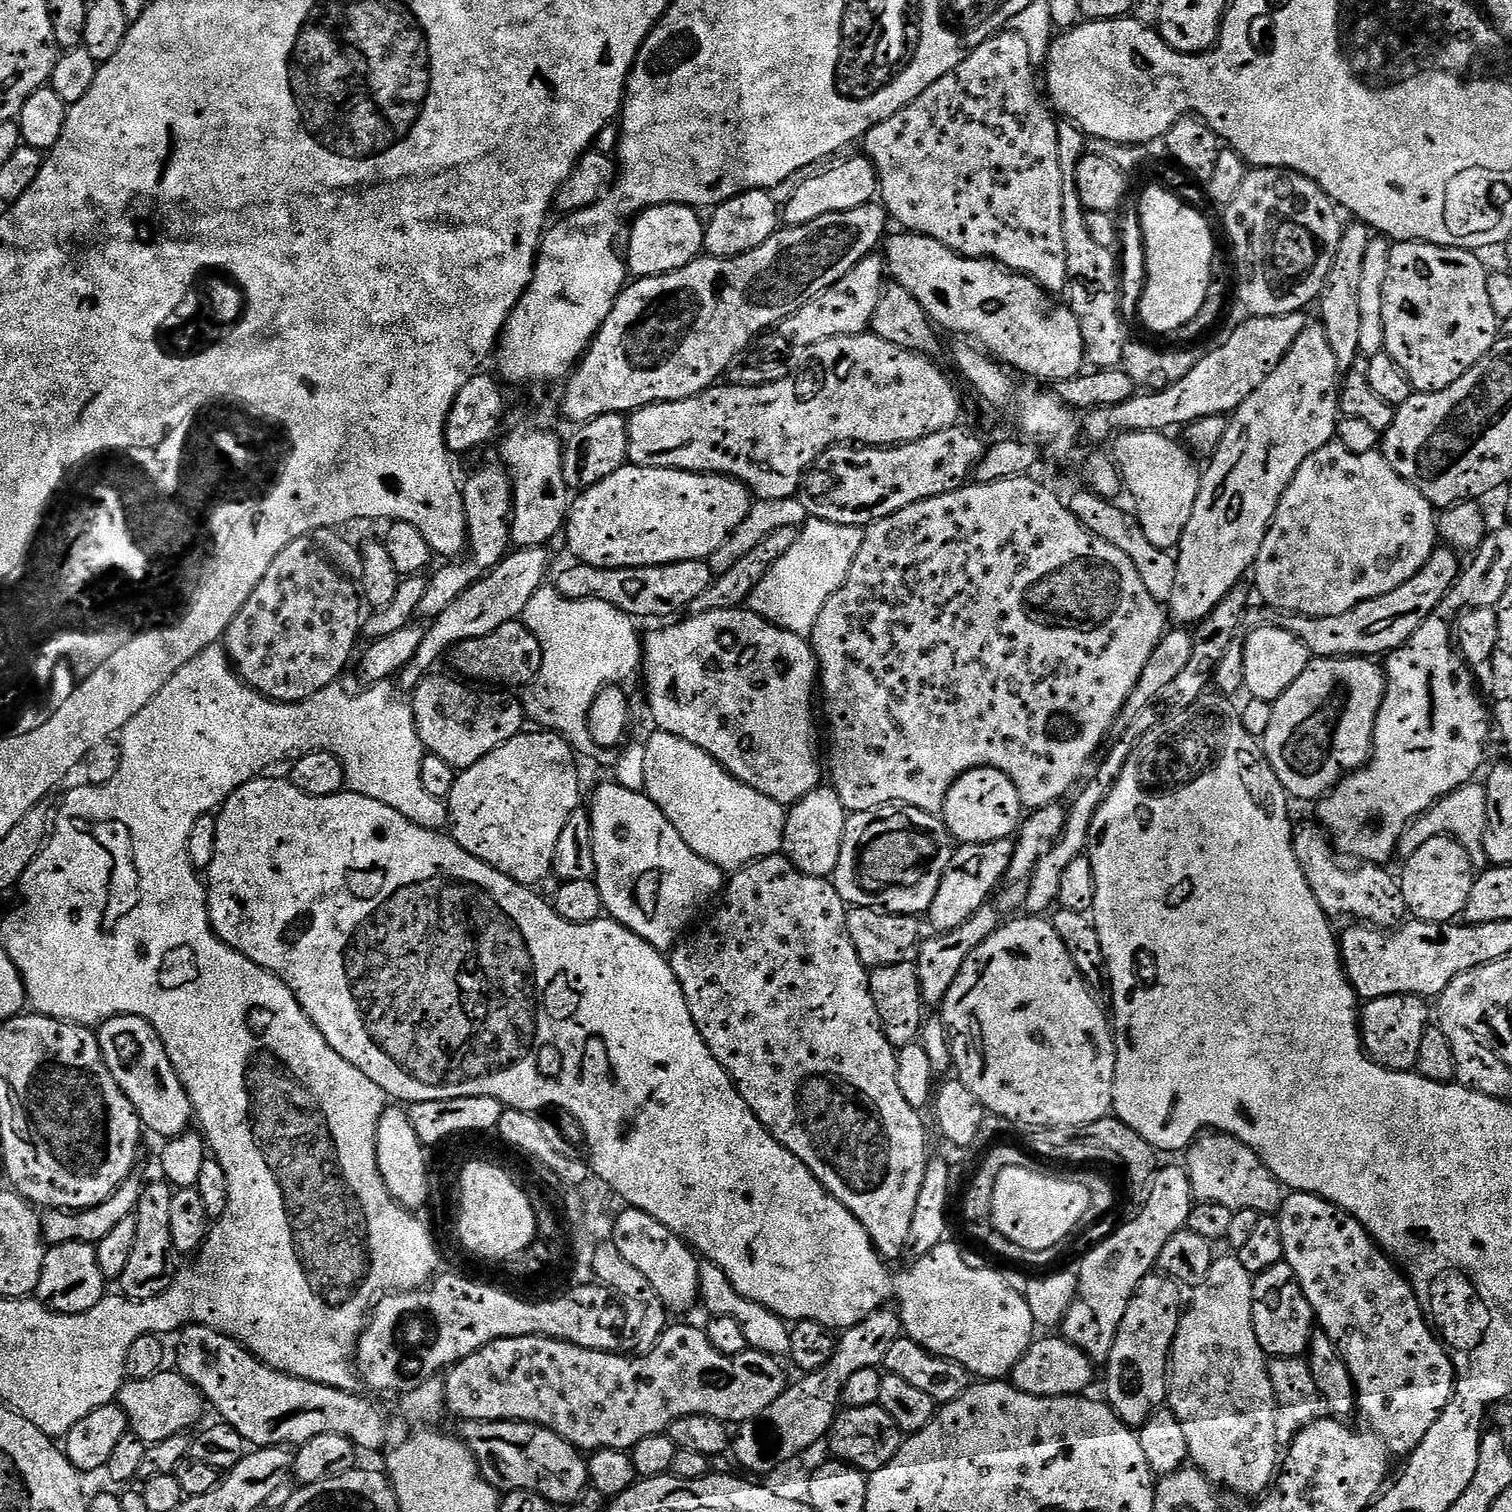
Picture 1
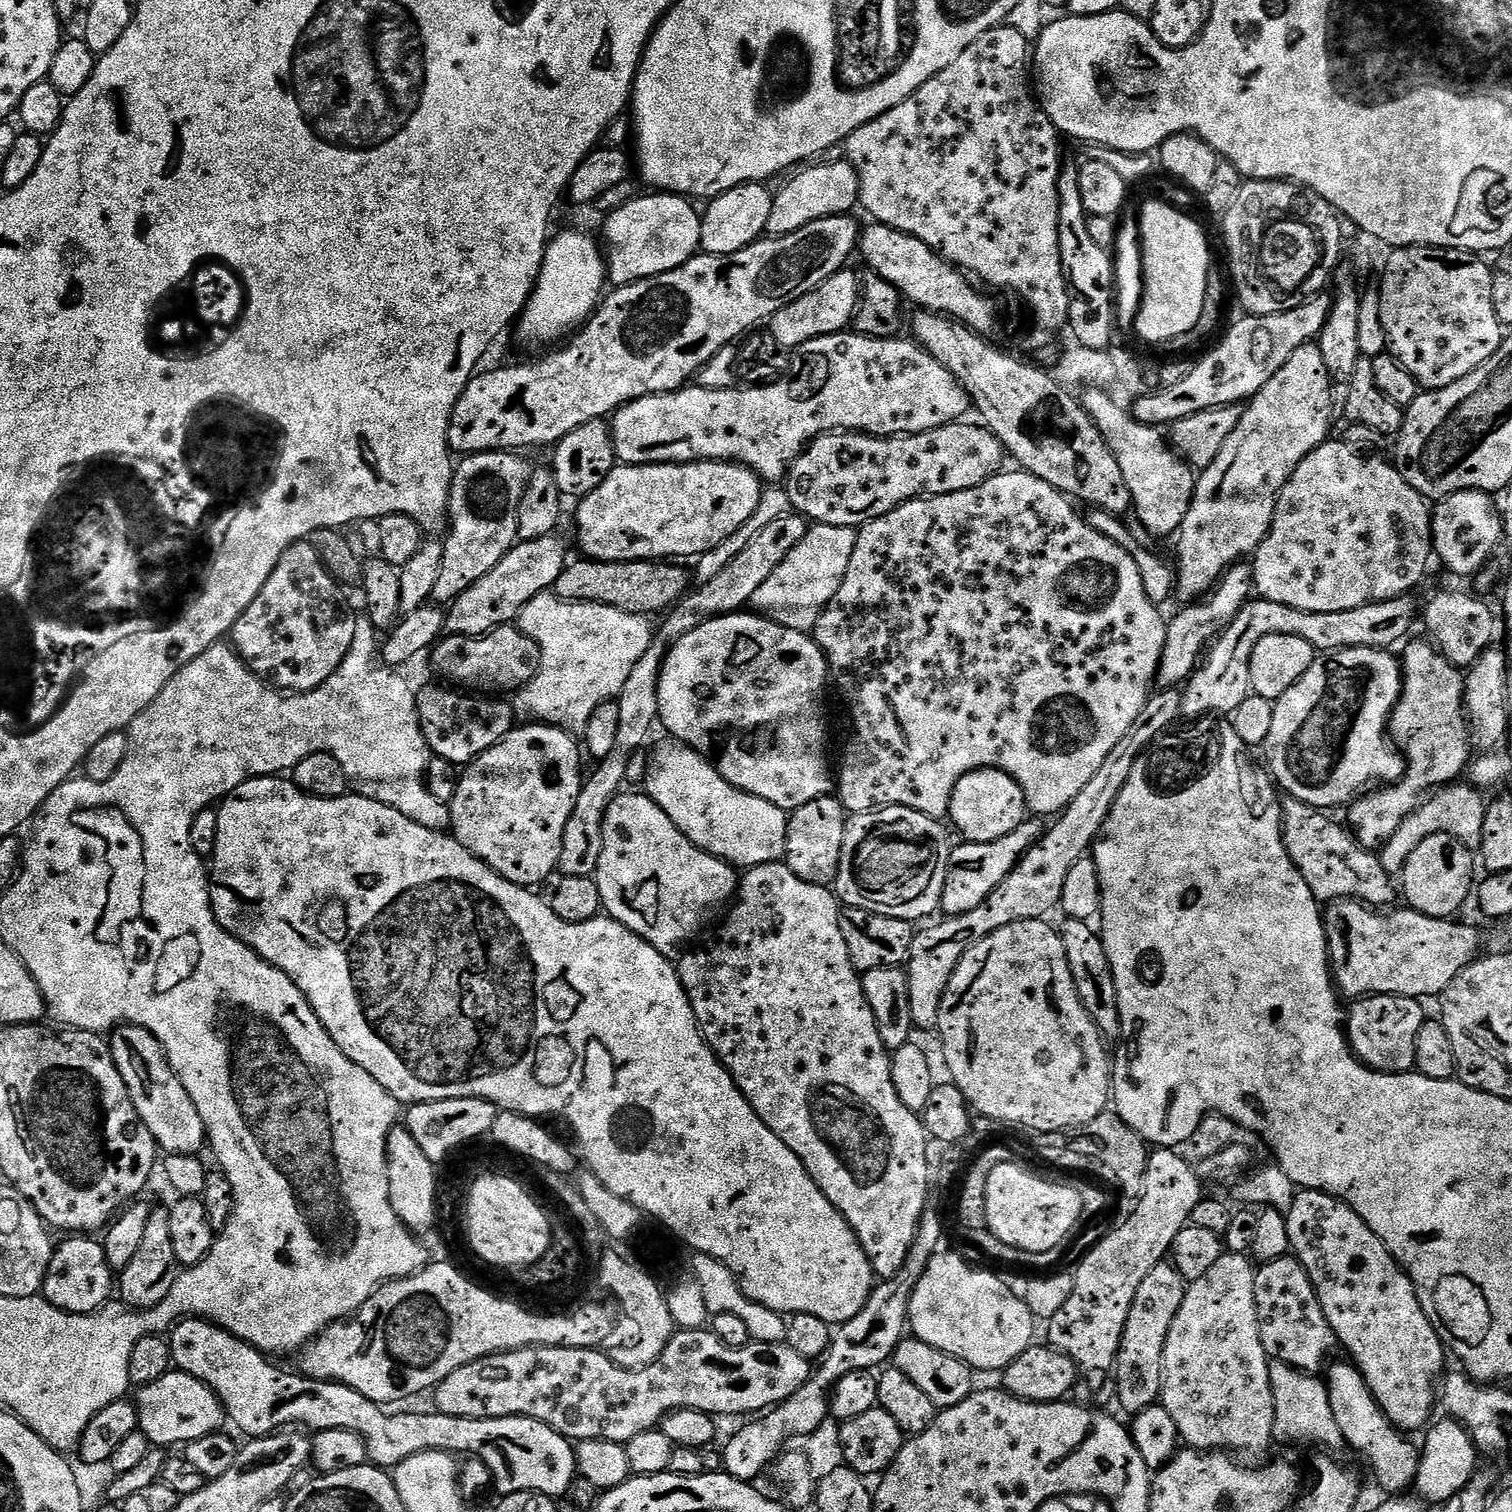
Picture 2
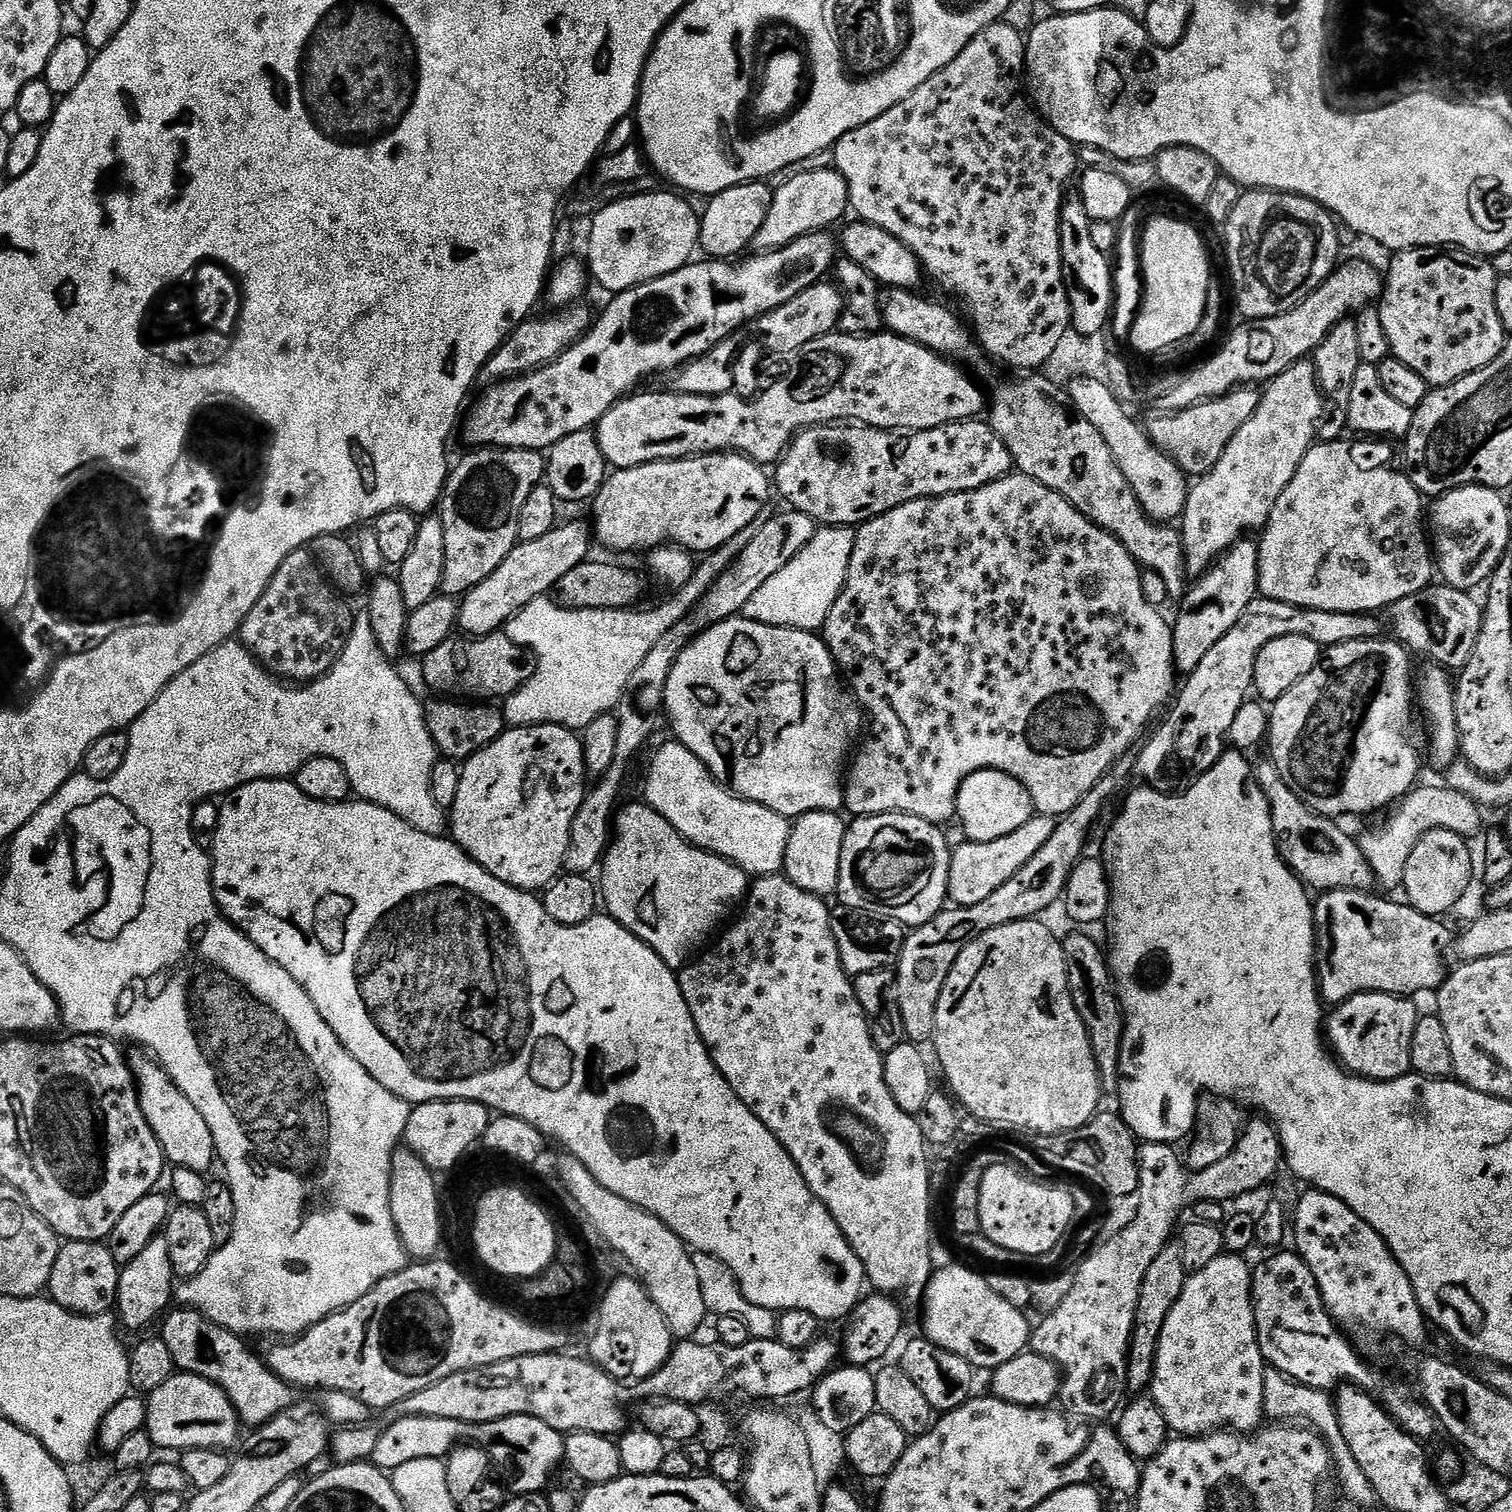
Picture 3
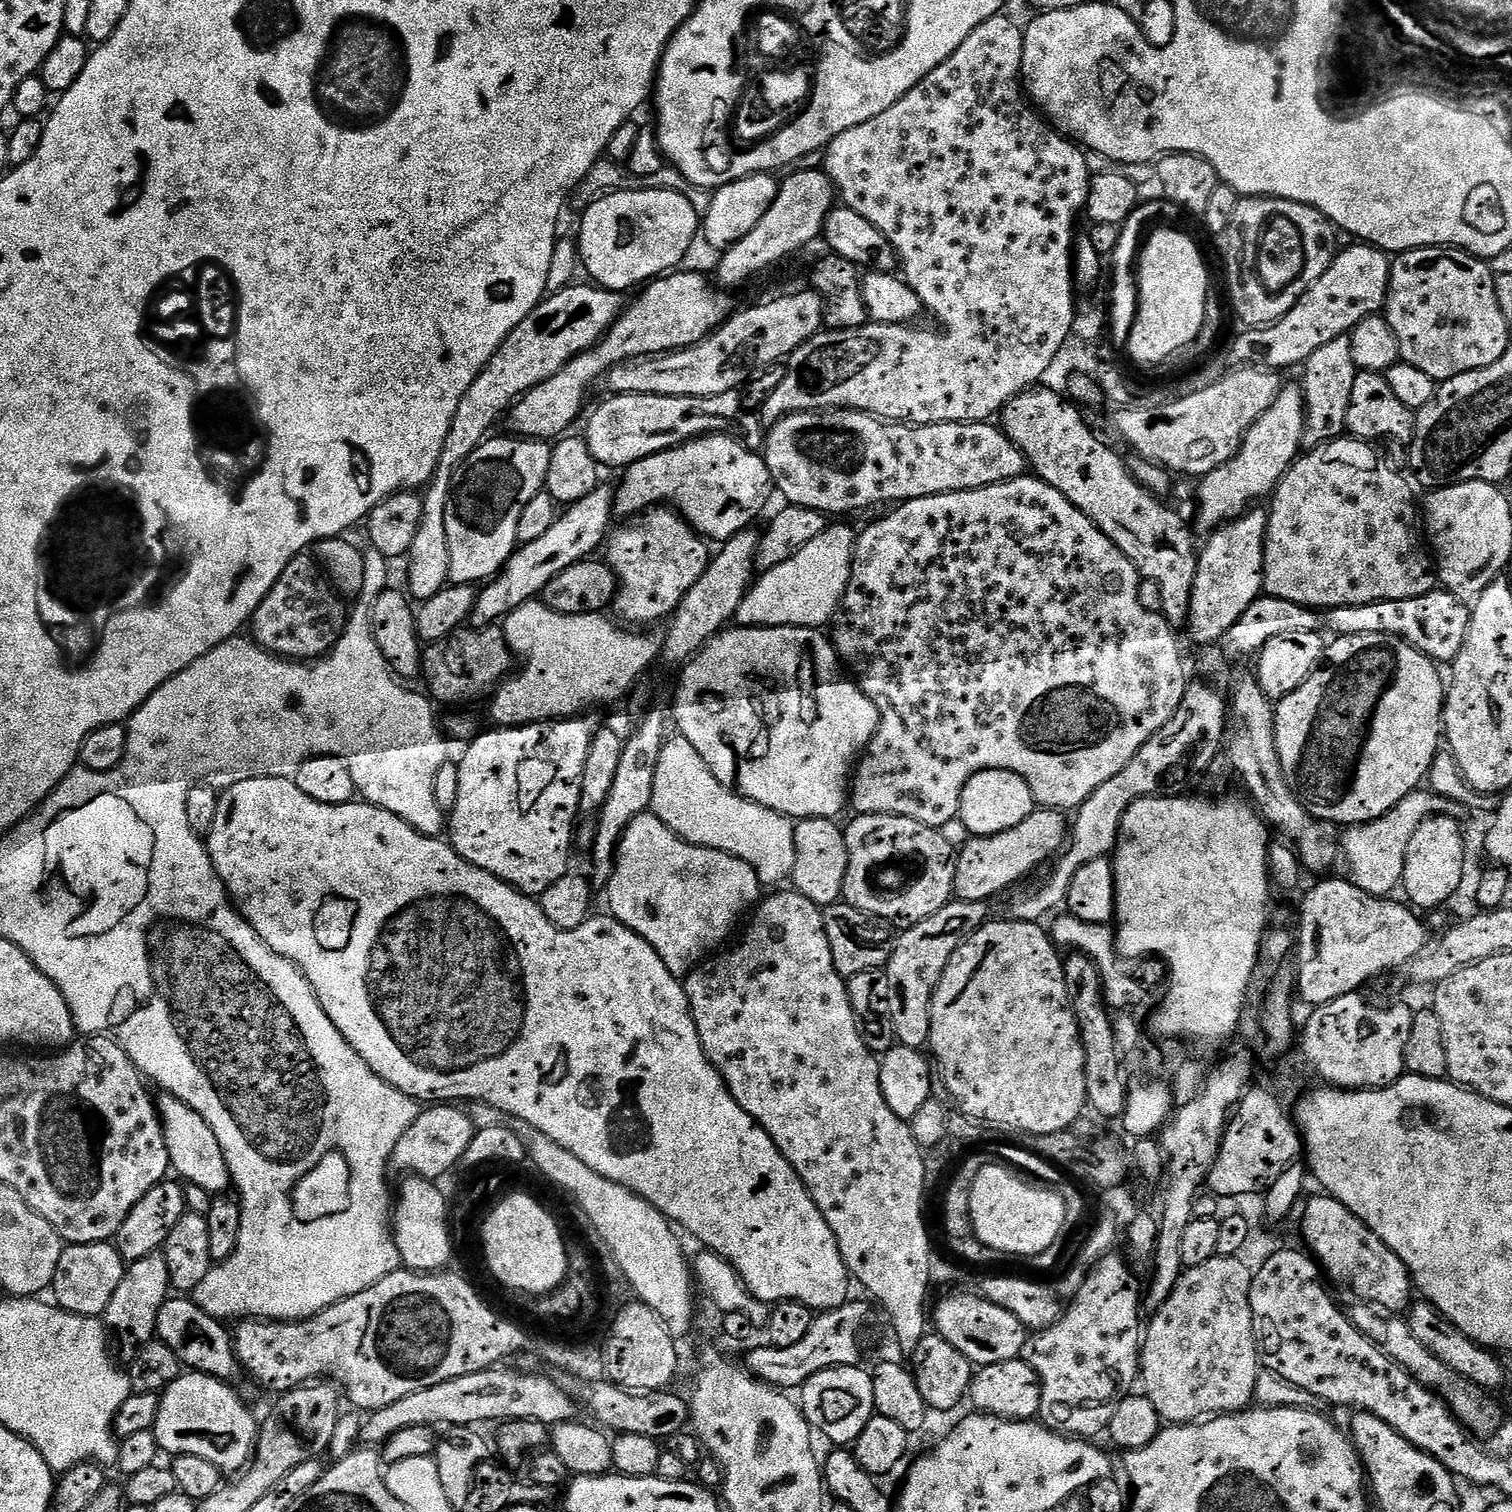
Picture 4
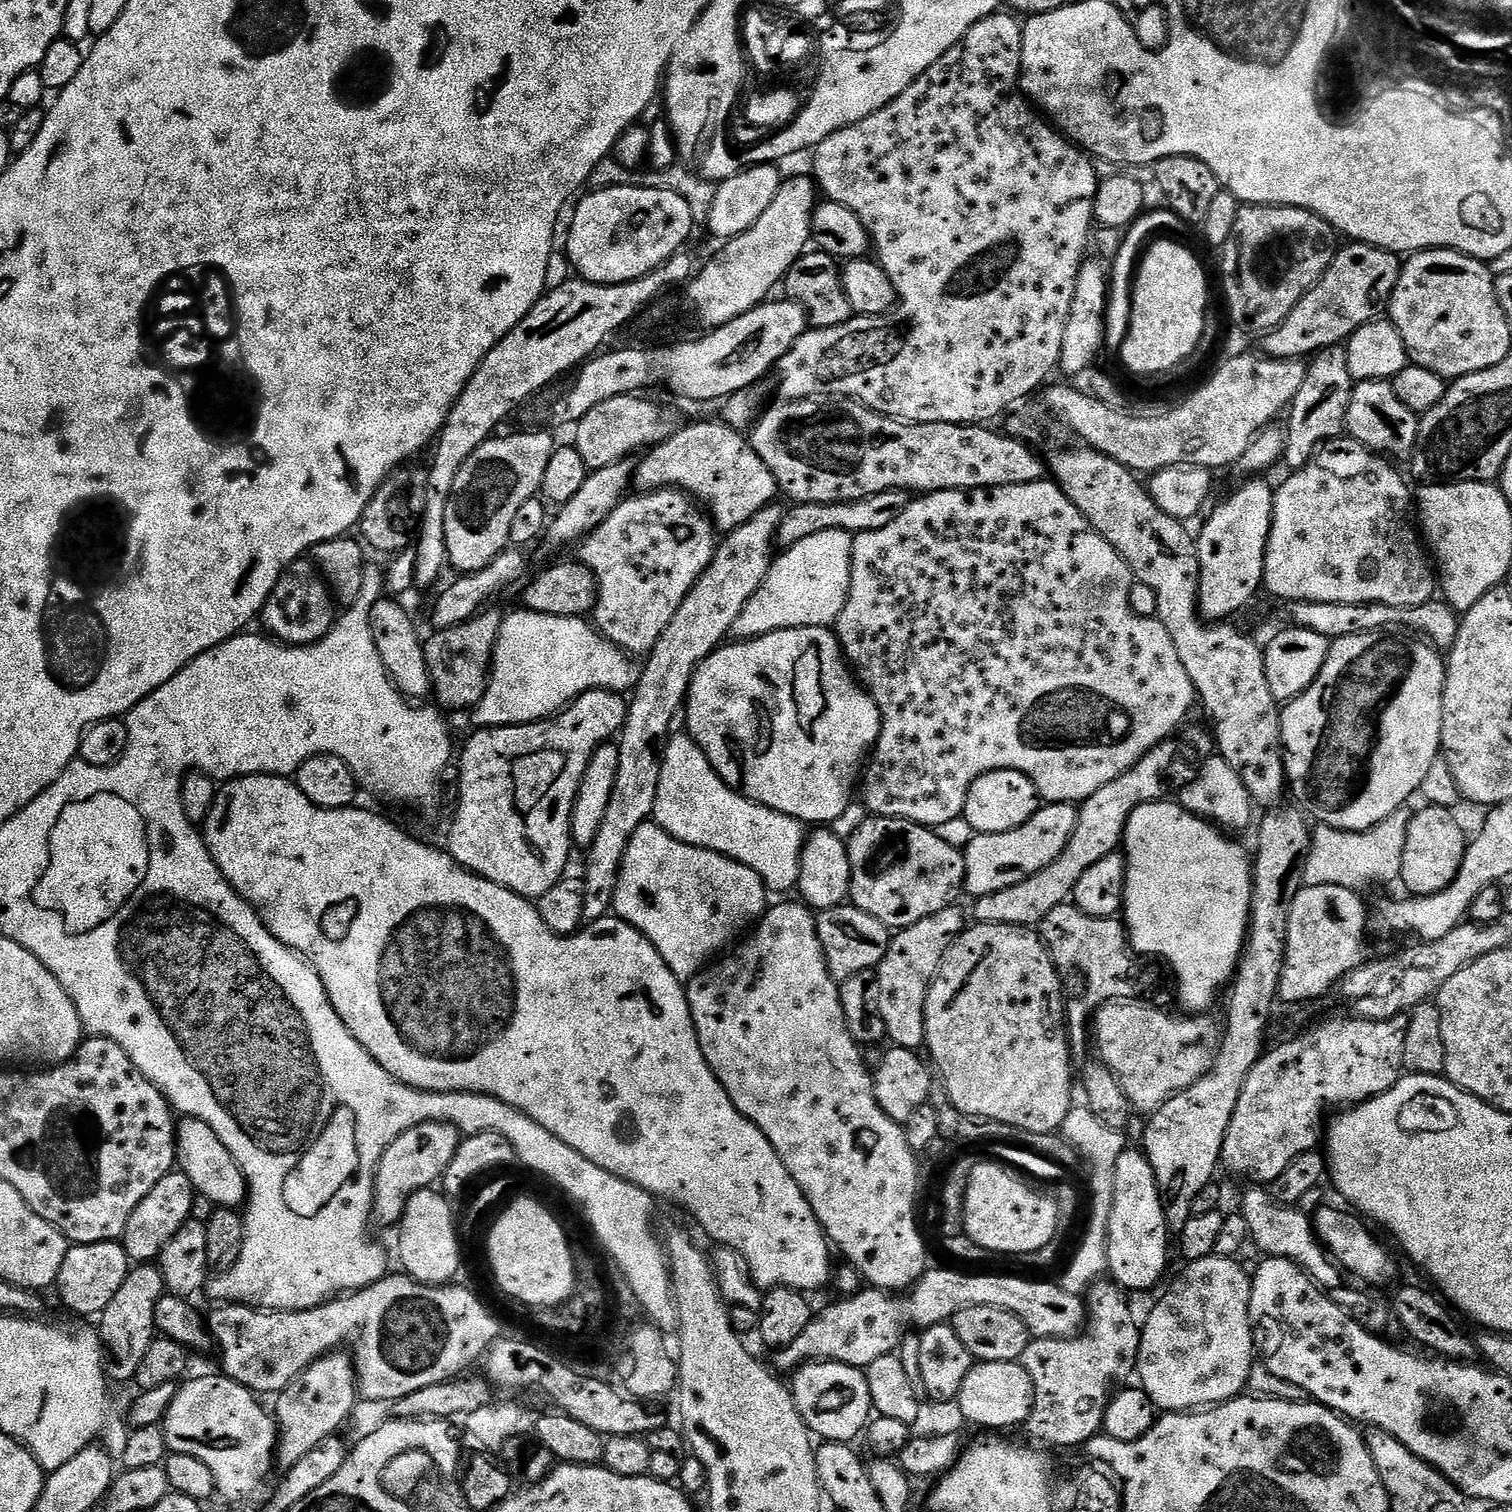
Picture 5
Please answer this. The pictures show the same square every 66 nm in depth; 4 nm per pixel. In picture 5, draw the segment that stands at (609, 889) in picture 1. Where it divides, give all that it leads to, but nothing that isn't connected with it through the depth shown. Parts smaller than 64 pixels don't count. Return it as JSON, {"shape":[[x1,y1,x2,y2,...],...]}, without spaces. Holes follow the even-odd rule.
{"shape":[[649,822,642,826,638,826,638,830,634,830,634,838,630,838,630,846,626,846,626,854,622,858,620,877,618,878,616,893,612,899,612,906,615,915,619,916,620,919,625,920,627,924,638,929,638,931,652,943,654,950,658,950,658,954,662,954,666,966,670,966,670,970,673,974,676,975,681,982,687,982,693,980,698,973,703,972,709,961,719,957,721,953,729,947,727,944,730,943,739,932,745,931,744,933,747,933,749,929,759,921,760,917,763,916,770,907,770,893,768,889,765,888,762,878,758,878,758,874,754,874,754,870,750,870,750,866,742,866,742,862,734,862,730,858,726,858,714,850,706,850,705,848,695,848,694,846,690,846,686,842,674,838,666,830,662,830,659,824]]}

